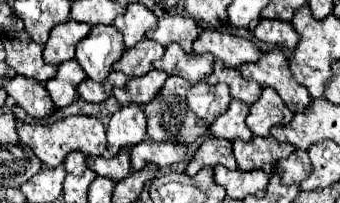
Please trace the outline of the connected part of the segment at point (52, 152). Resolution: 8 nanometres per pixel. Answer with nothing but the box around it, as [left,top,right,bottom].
[18,115,108,167]

